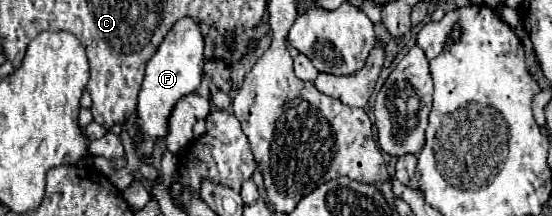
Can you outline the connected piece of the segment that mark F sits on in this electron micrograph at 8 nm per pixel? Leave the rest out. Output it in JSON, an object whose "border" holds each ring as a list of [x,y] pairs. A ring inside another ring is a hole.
{"border":[[[181,18],[175,22],[173,30],[165,36],[163,44],[155,52],[155,56],[147,62],[145,78],[137,98],[137,118],[135,128],[141,134],[141,142],[137,142],[137,150],[143,156],[153,152],[153,146],[159,138],[165,138],[169,132],[169,116],[173,106],[187,94],[195,92],[201,84],[203,76],[203,36],[193,18]]]}

